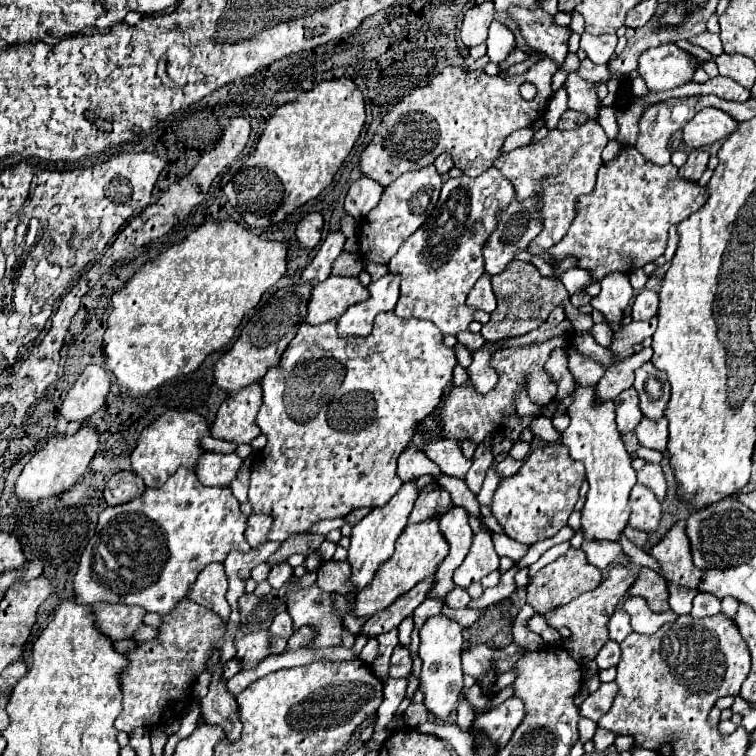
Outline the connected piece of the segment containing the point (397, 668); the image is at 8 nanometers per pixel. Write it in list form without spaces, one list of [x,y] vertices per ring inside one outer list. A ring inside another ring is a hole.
[[[397,646],[391,656],[391,666],[389,666],[389,676],[391,678],[405,678],[411,672],[411,656],[409,648]]]

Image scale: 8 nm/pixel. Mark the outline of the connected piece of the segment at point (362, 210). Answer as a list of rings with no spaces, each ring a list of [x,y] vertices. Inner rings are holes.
[[[361,176],[355,180],[345,196],[345,212],[351,214],[357,220],[363,220],[371,208],[377,206],[381,200],[383,186],[379,186],[375,180]]]

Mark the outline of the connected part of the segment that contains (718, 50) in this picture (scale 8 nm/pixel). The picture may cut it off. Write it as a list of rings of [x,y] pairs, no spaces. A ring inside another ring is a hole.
[[[703,32],[703,34],[697,34],[695,38],[689,38],[689,42],[695,44],[695,46],[701,46],[701,48],[707,50],[711,56],[719,56],[719,54],[723,54],[723,46],[721,46],[719,34]]]

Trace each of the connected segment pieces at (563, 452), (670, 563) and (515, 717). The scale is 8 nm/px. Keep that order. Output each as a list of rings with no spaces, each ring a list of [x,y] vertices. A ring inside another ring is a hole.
[[[561,442],[549,444],[545,448],[535,448],[523,466],[511,478],[503,478],[491,500],[491,514],[509,538],[533,546],[539,540],[555,536],[565,524],[575,508],[581,482],[585,478],[583,462],[569,456],[567,446]]]
[[[683,520],[675,522],[673,528],[649,550],[649,554],[657,562],[661,562],[663,574],[669,582],[685,586],[685,588],[699,586],[703,570],[693,566]]]
[[[513,696],[503,704],[483,714],[477,714],[473,726],[475,730],[485,732],[497,748],[503,748],[511,740],[515,728],[521,724],[523,718],[525,718],[525,706],[519,698]]]

